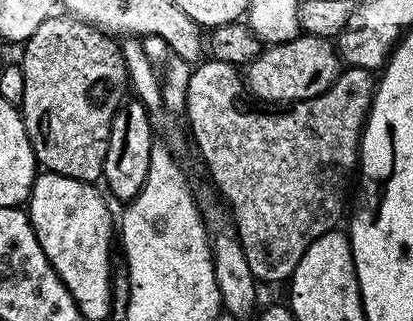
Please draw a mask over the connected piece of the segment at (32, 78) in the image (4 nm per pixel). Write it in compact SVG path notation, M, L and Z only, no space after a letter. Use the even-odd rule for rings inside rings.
M53 16L47 18L46 21L38 28L38 32L34 32L34 36L30 36L27 42L23 43L24 59L22 65L24 67L24 79L26 80L26 92L24 98L19 104L19 109L24 116L24 127L28 133L30 144L34 148L34 156L37 163L49 174L61 174L62 176L70 176L74 180L82 180L83 182L95 183L97 179L104 173L104 157L106 156L106 148L108 147L108 129L112 126L112 121L117 110L120 109L125 101L125 92L129 89L129 78L127 66L123 62L125 51L120 48L121 44L115 37L110 34L104 34L96 27L92 27L88 23L84 23L80 19L71 16Z

